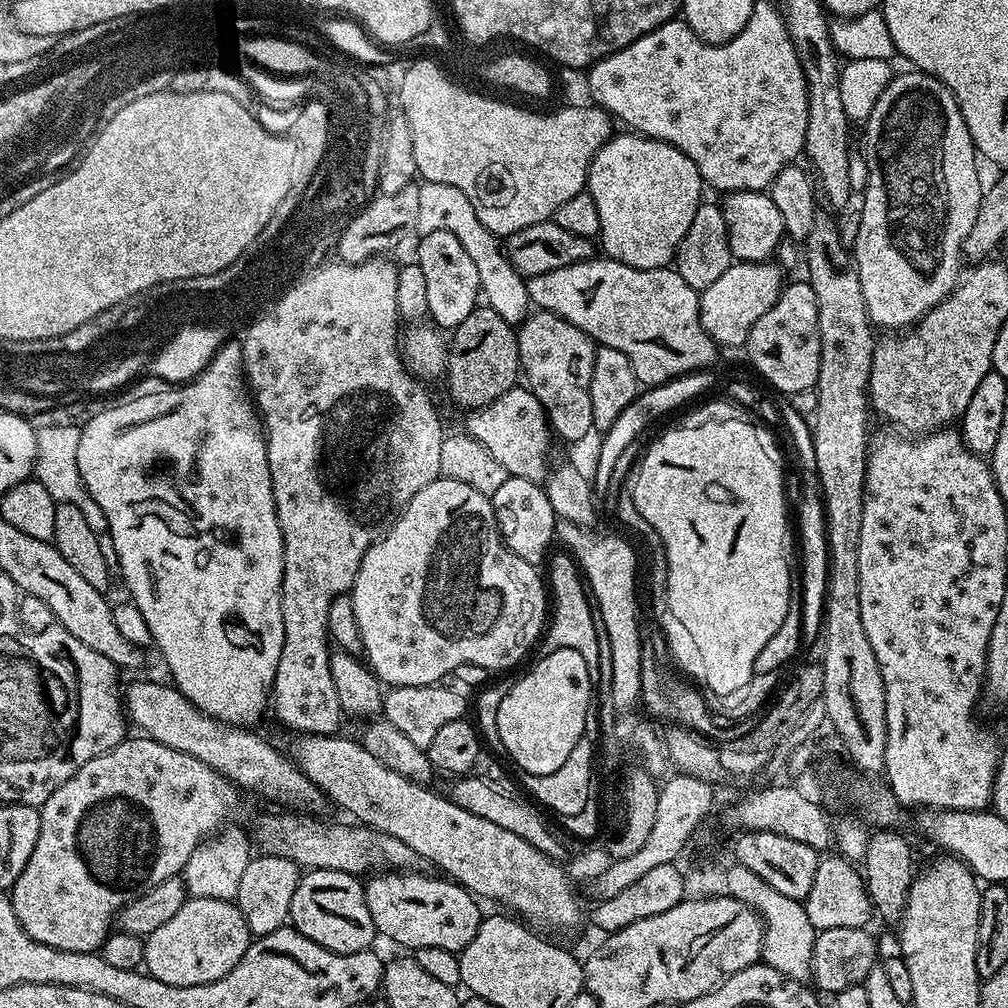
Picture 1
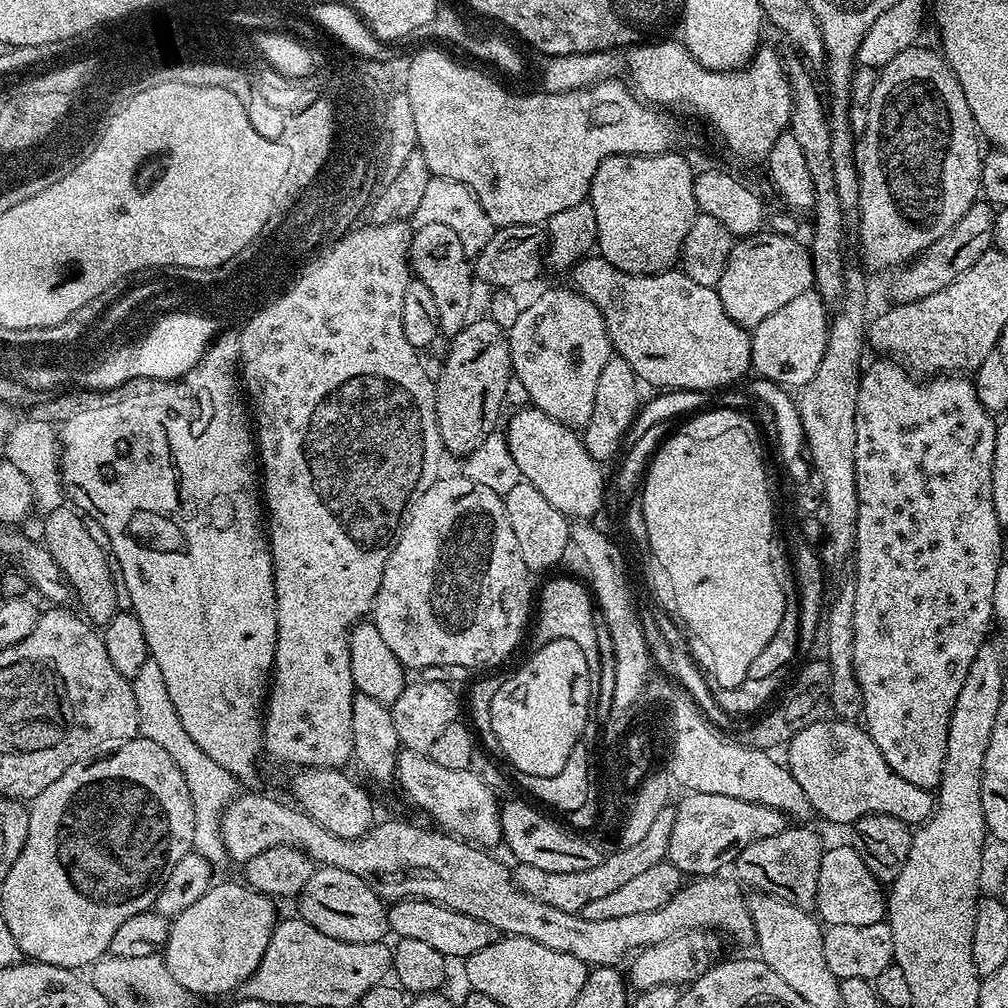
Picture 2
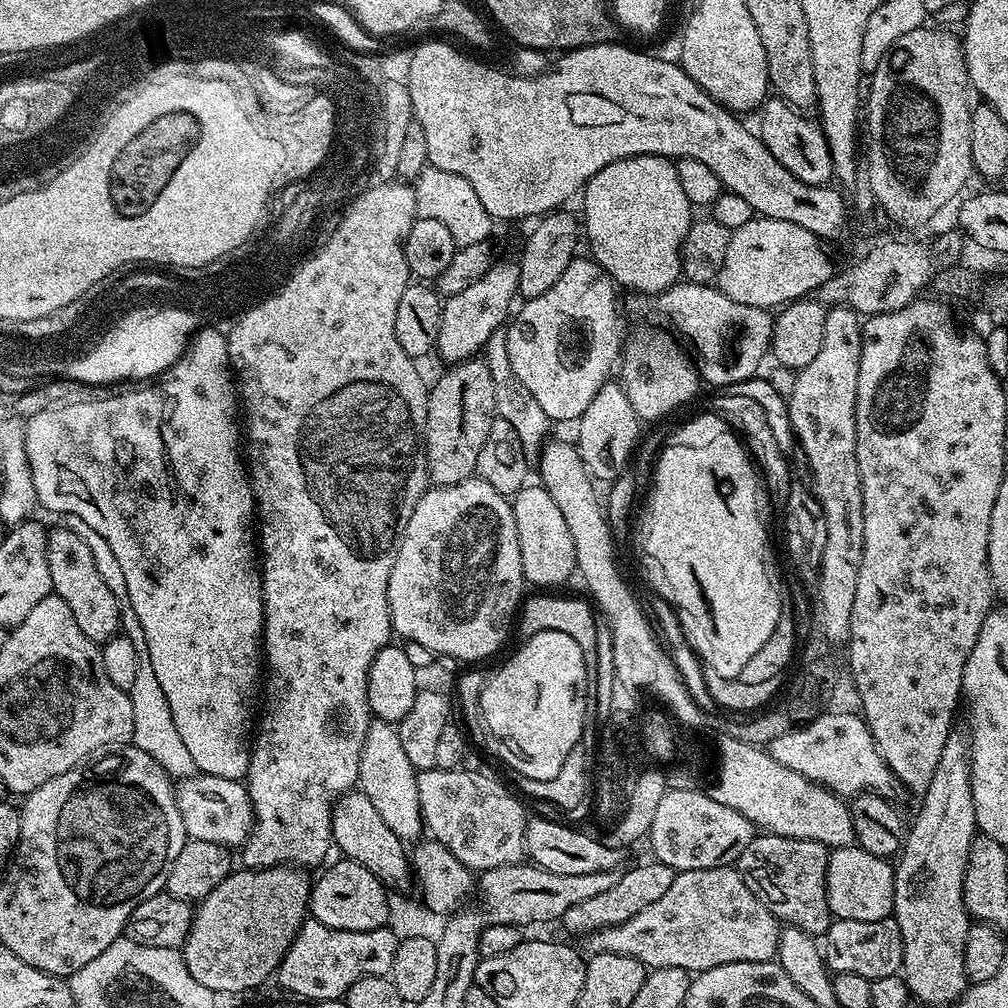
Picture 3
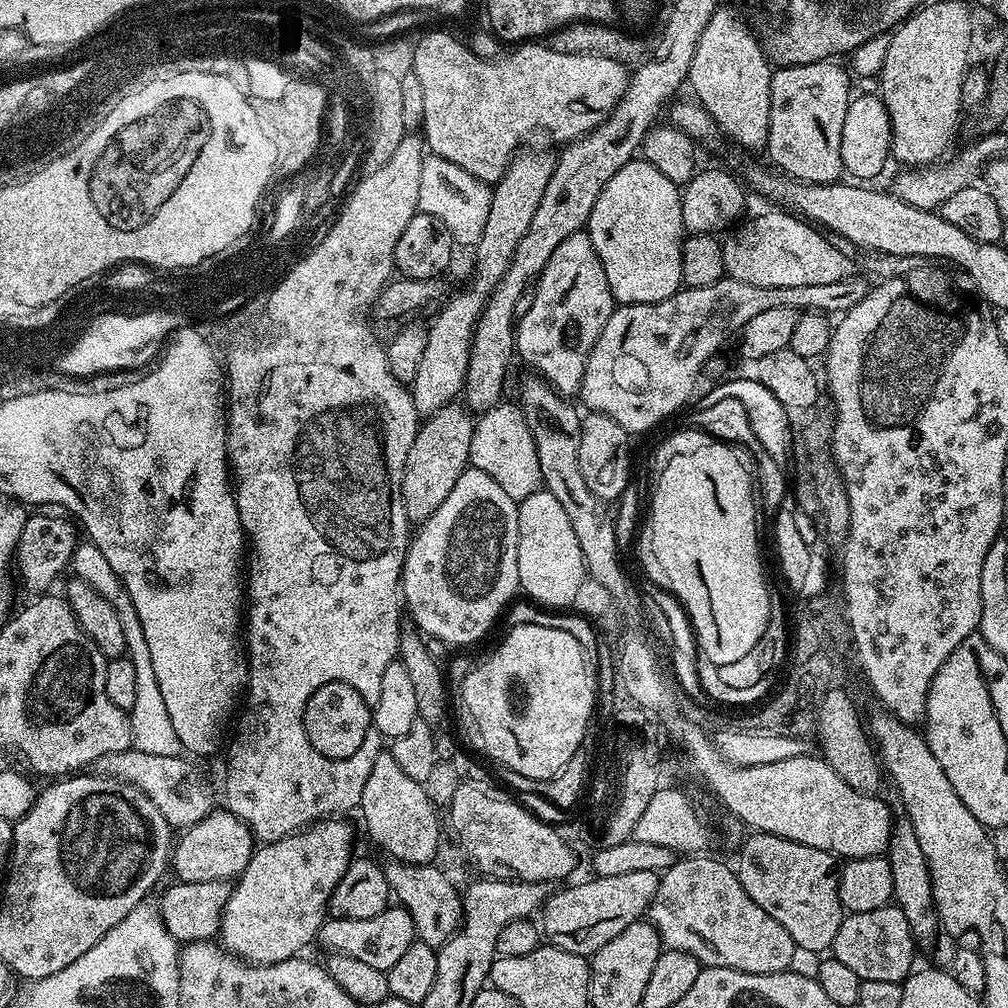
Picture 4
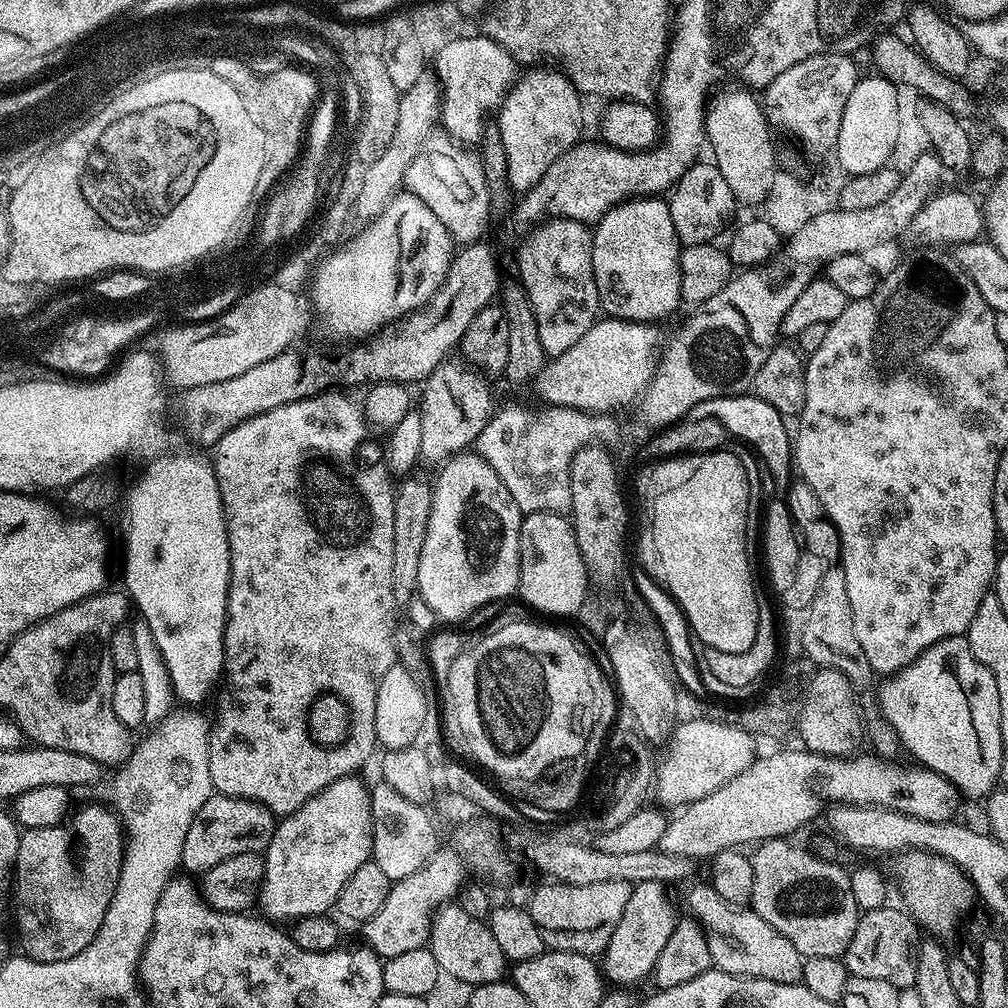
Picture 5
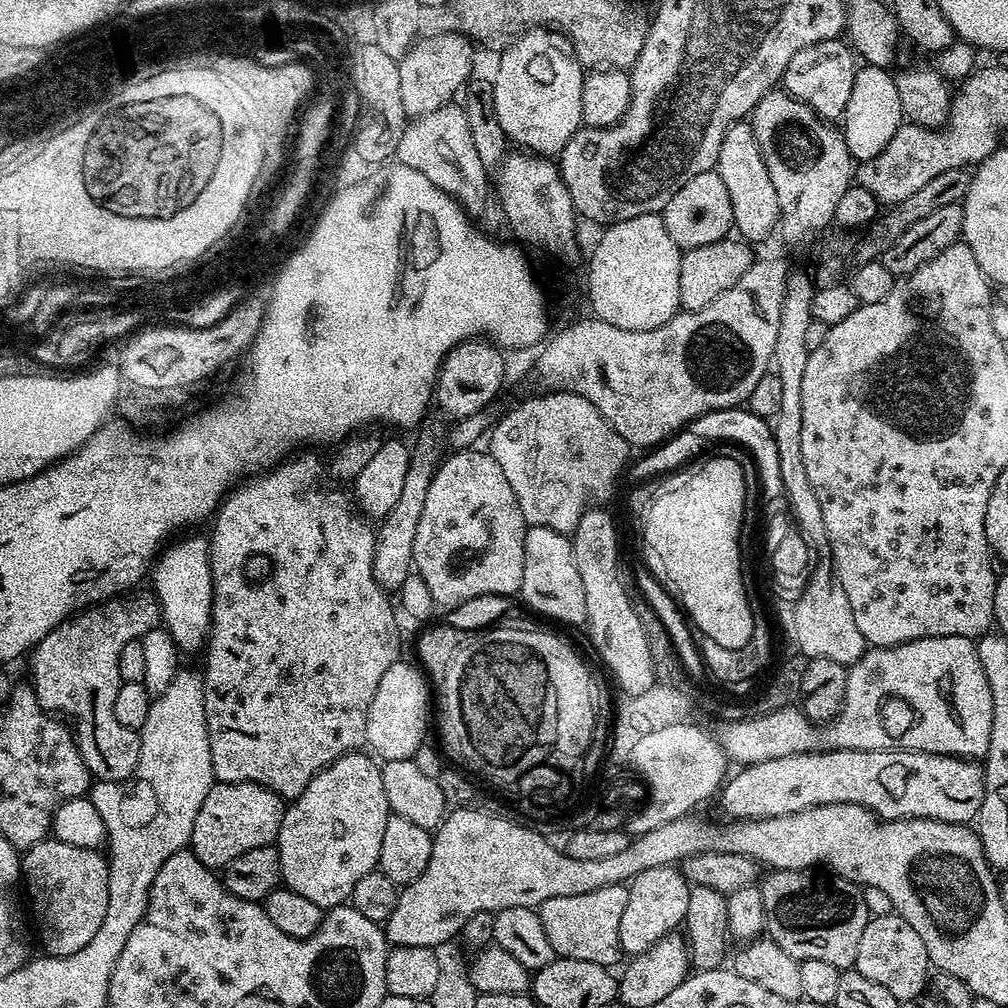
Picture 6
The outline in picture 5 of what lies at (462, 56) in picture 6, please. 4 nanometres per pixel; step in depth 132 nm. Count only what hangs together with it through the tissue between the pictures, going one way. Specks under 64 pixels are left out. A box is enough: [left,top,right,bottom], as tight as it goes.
[358,78,440,213]

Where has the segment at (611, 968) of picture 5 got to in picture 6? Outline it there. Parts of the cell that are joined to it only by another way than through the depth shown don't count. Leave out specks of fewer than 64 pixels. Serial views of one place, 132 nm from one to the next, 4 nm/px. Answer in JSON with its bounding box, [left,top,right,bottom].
[618,864,690,957]

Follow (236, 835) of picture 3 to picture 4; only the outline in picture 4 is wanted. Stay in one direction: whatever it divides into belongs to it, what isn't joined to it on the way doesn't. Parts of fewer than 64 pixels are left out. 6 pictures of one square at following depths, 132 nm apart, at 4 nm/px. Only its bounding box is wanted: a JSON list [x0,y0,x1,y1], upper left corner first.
[94,747,214,830]

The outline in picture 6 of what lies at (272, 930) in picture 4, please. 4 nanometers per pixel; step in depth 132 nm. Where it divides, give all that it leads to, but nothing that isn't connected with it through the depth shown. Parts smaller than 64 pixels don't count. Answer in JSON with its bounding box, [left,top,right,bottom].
[276,751,390,910]

